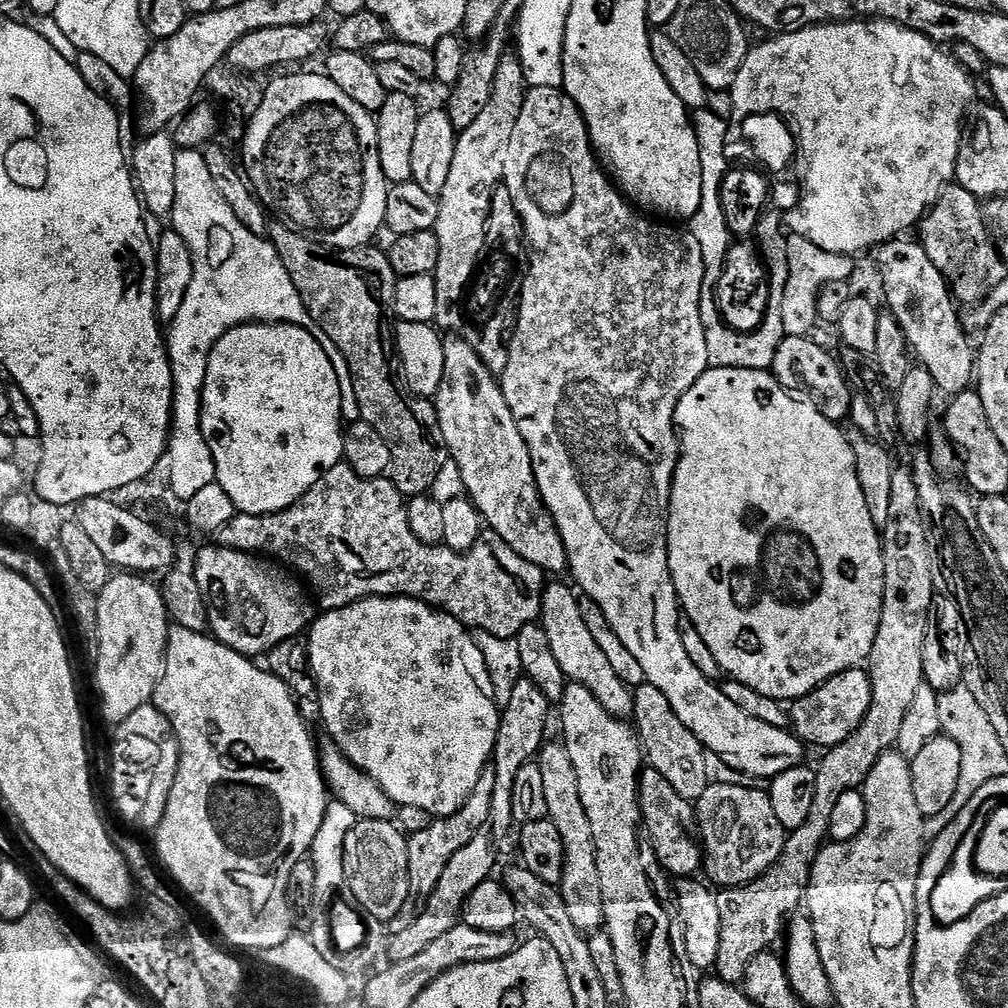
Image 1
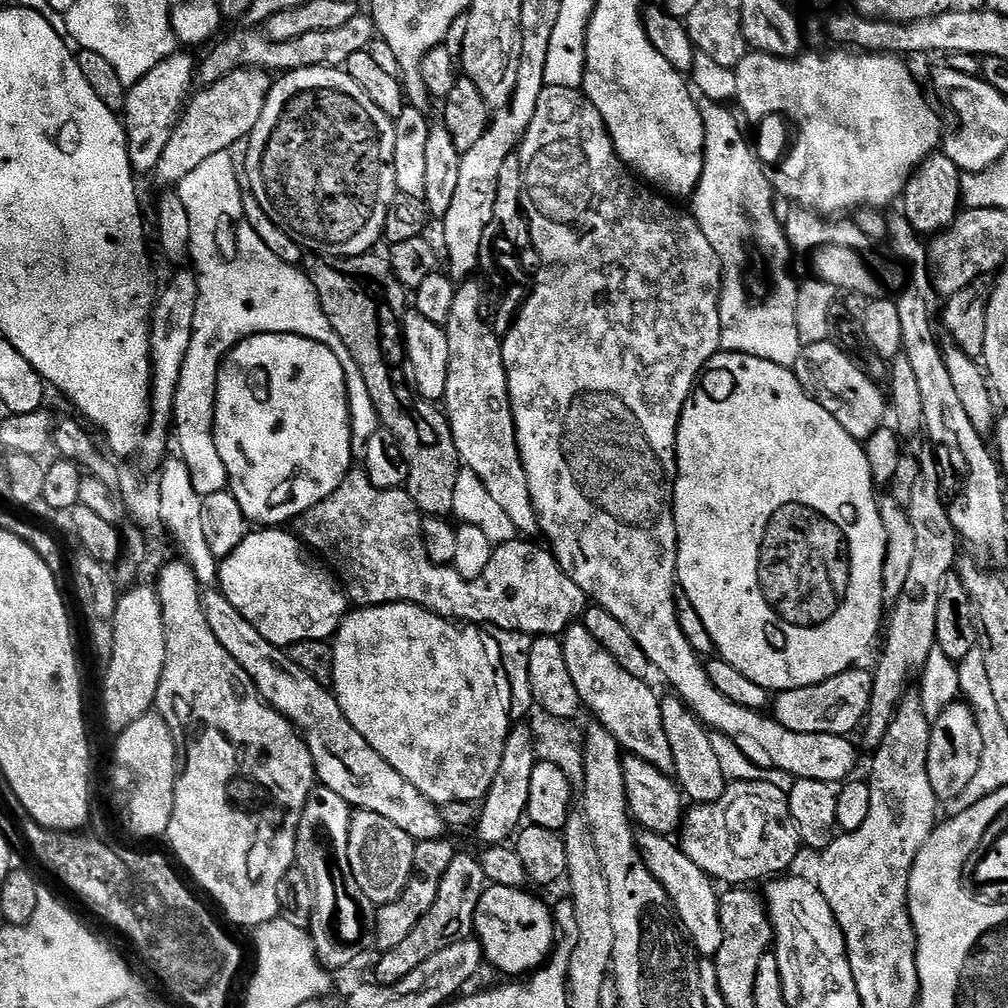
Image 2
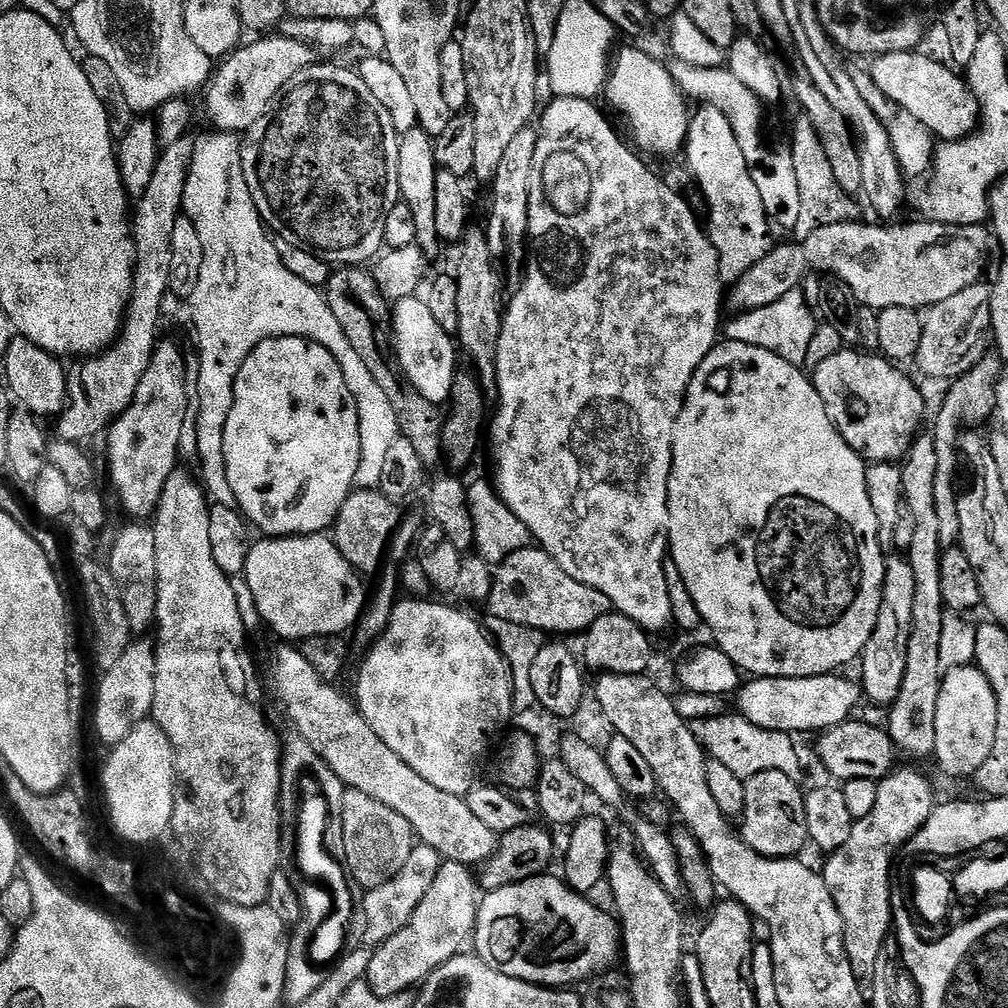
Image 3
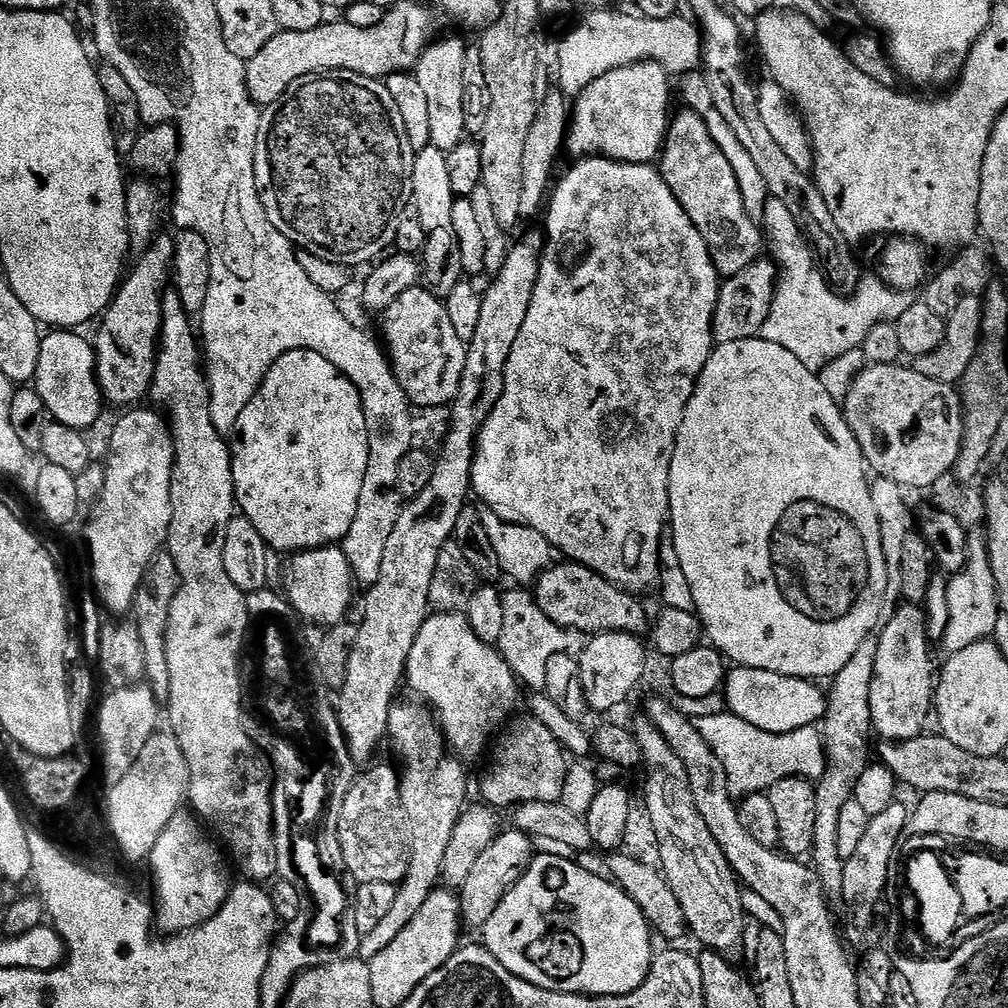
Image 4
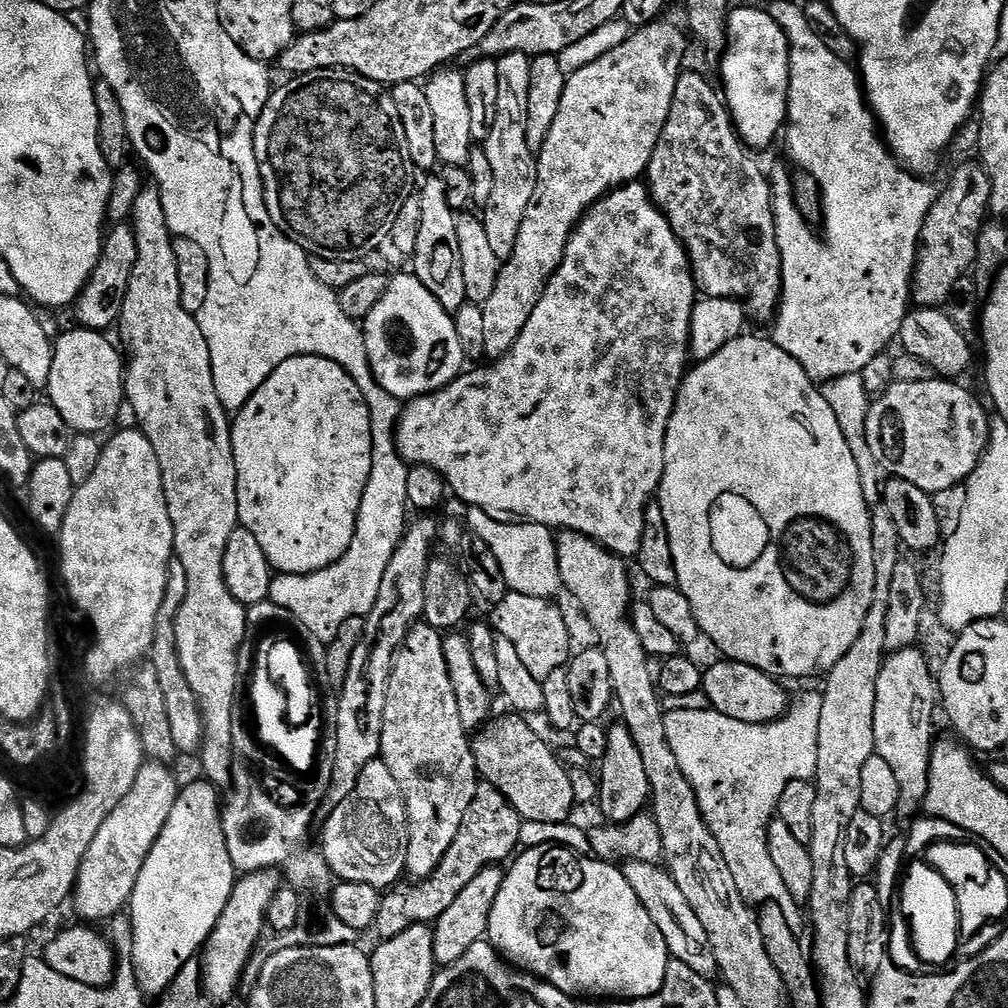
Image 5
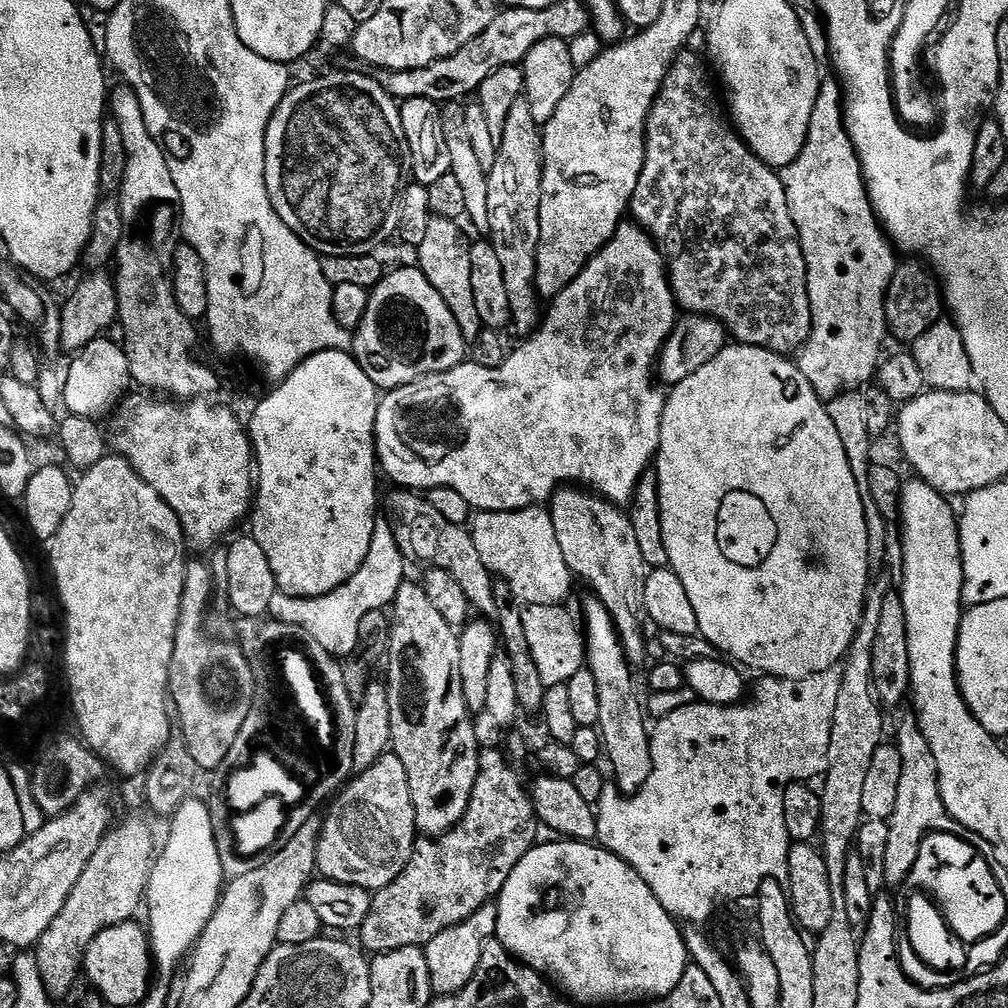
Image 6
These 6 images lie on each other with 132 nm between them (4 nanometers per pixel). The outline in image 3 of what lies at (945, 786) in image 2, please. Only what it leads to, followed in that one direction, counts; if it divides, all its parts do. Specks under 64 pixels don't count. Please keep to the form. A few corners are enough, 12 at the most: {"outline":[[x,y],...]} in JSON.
{"outline":[[981,668],[943,673],[934,760],[975,777],[994,750],[998,698]]}

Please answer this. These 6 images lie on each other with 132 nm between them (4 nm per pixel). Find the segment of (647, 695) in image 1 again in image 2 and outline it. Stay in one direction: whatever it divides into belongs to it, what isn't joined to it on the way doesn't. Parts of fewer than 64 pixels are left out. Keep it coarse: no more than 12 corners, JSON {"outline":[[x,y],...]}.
{"outline":[[675,694],[661,699],[674,779],[693,805],[726,777],[709,729]]}

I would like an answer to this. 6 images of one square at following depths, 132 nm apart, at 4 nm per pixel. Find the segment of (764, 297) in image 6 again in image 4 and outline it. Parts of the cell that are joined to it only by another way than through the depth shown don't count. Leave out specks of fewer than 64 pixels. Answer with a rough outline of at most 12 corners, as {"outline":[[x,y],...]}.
{"outline":[[701,113],[671,117],[658,173],[727,278],[761,259]]}

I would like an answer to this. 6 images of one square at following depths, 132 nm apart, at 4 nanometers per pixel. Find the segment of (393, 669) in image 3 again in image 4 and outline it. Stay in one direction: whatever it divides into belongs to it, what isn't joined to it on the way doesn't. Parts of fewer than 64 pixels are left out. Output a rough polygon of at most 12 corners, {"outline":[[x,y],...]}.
{"outline":[[460,614],[425,619],[406,684],[464,762],[518,681]]}

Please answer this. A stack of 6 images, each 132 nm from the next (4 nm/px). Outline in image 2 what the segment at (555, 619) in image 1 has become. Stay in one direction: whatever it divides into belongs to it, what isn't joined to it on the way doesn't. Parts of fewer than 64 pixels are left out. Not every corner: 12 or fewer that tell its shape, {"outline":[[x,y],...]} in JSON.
{"outline":[[582,622],[562,633],[581,705],[625,753],[675,773],[661,697]]}

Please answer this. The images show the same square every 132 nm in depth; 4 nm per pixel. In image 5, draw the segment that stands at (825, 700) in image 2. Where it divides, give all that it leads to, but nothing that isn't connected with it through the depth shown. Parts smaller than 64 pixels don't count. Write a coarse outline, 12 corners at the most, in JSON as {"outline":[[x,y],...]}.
{"outline":[[720,658],[703,695],[738,722],[769,724],[790,695],[777,677]]}

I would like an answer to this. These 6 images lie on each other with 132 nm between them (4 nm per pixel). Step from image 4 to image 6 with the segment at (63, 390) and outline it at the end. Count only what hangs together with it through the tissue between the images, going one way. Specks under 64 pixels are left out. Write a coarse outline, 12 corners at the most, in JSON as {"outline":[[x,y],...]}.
{"outline":[[92,340],[69,363],[66,409],[99,421],[133,387],[128,353]]}

